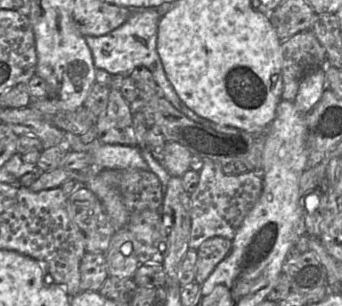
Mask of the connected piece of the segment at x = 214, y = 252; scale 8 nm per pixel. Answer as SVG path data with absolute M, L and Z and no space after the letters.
M220 236L205 240L197 249L195 282L202 285L216 266L229 254L232 241Z

